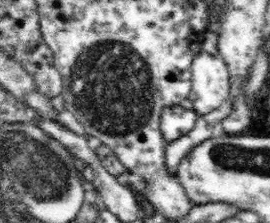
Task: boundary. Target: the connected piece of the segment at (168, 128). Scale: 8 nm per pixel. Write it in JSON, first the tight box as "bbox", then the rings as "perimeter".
{"bbox":[160,105,199,142],"perimeter":[[[180,105],[161,109],[160,130],[165,142],[172,142],[191,131],[198,118],[199,116],[194,110],[184,109]]]}

